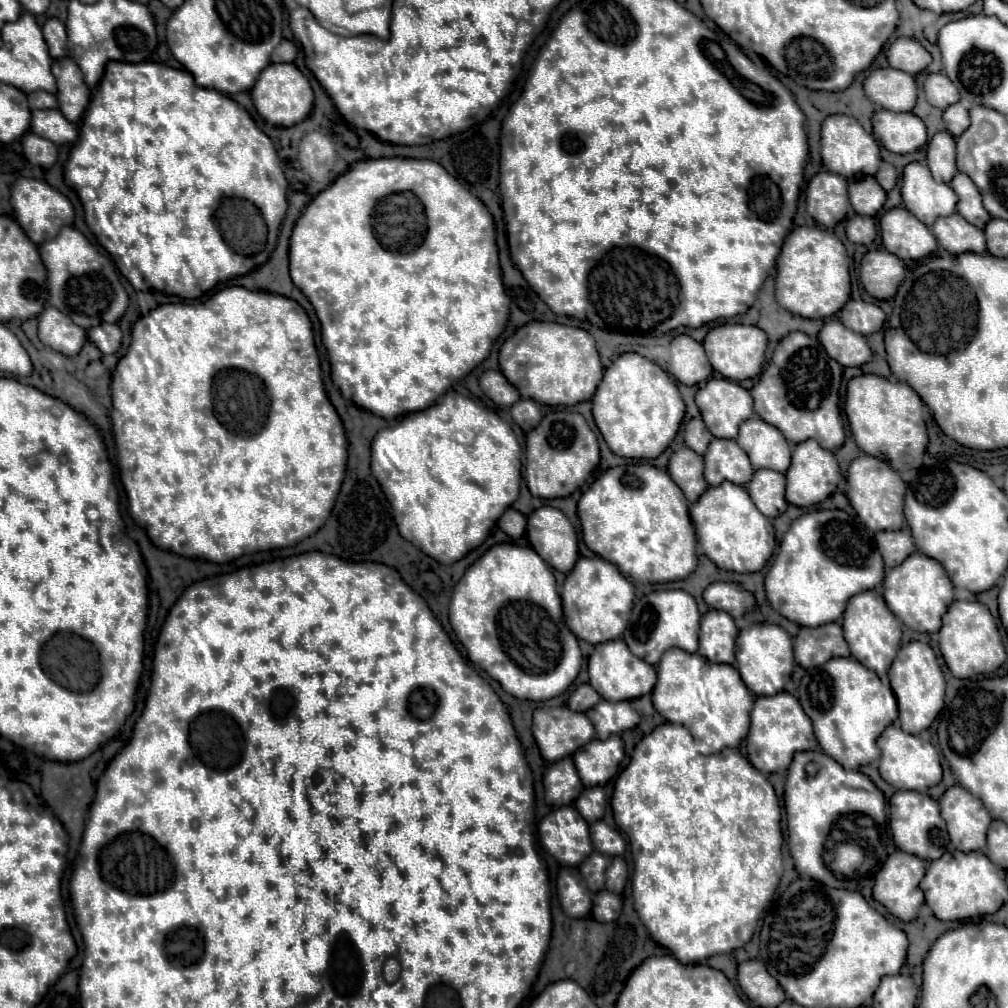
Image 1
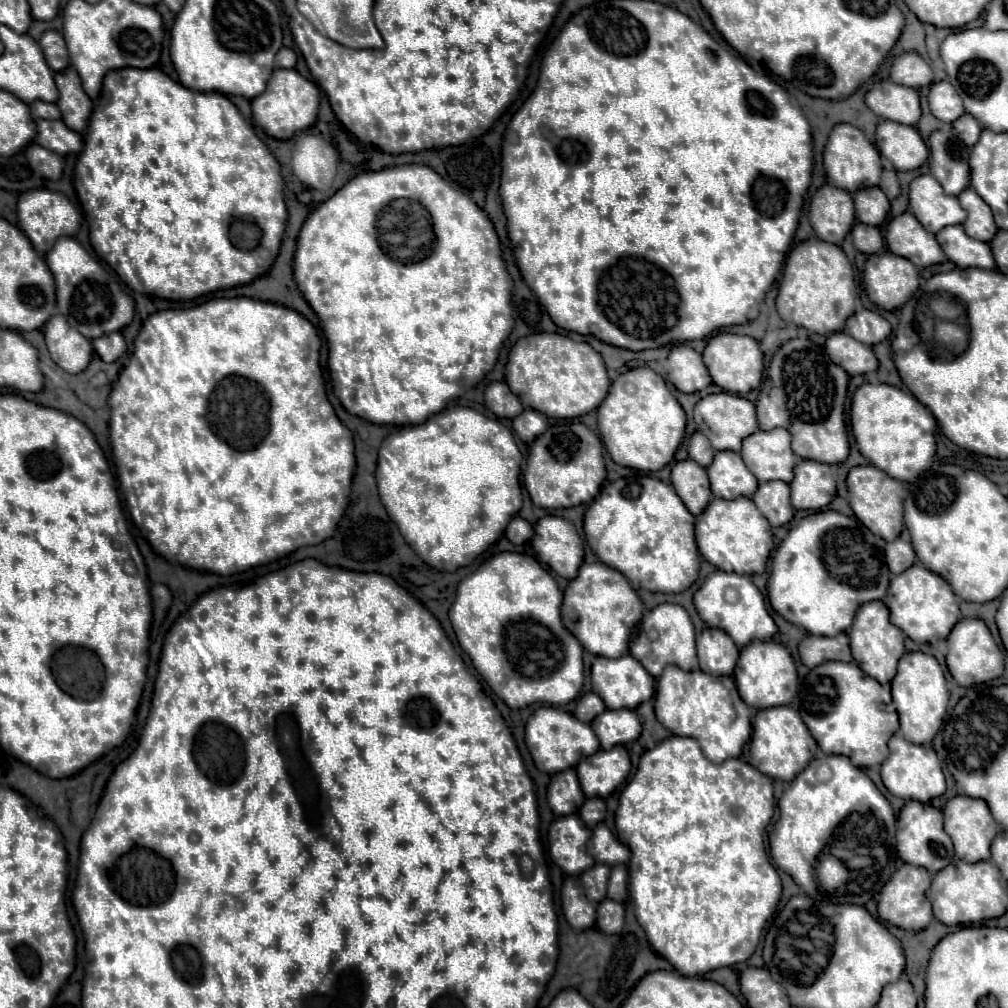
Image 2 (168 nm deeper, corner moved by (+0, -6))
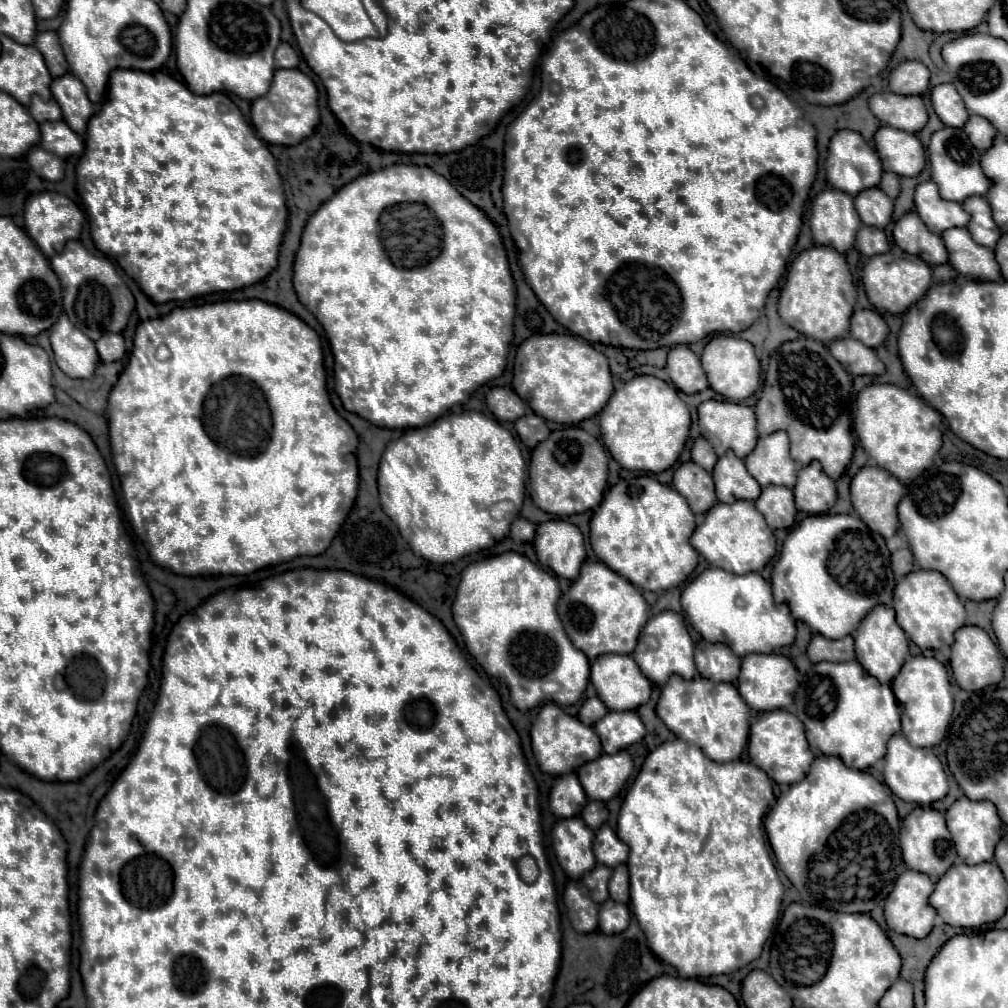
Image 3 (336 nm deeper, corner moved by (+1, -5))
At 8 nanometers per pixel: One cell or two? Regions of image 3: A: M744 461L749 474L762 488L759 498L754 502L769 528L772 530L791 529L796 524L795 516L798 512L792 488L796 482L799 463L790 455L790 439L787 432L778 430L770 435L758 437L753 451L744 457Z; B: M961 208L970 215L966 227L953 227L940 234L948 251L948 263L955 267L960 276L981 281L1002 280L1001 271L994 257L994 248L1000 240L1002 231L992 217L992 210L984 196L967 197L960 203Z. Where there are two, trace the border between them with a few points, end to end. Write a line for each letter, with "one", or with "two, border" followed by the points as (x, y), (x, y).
A: two, border (762, 488), (767, 484), (784, 485), (791, 488)
B: two, border (965, 228), (975, 241), (993, 249)

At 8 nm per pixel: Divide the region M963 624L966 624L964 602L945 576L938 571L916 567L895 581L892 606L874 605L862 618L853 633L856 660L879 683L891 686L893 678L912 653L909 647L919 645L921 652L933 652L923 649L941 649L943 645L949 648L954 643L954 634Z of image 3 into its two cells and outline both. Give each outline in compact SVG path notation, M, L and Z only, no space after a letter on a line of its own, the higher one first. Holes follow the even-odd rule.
M916 567L911 573L895 581L892 608L897 624L908 635L913 647L921 647L921 652L933 652L923 649L941 649L943 645L949 648L954 643L957 629L966 624L966 610L962 598L957 596L953 586L938 571Z
M874 605L869 613L862 618L860 625L857 626L854 636L854 653L858 664L871 677L875 677L879 683L891 686L893 678L899 674L899 670L904 665L906 658L911 655L909 647L912 649L910 640L905 631L896 622L895 611L892 606Z

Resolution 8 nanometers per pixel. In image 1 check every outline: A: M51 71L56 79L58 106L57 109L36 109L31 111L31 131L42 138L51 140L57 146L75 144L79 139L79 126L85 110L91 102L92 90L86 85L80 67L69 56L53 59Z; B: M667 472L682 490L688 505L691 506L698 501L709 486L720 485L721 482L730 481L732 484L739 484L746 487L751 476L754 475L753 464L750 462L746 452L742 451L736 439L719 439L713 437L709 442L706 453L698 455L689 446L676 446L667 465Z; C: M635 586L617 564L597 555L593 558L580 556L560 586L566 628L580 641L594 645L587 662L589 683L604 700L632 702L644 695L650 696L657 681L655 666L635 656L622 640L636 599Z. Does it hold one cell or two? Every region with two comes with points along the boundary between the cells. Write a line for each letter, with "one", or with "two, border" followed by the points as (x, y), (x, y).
A: two, border (58, 108), (65, 117), (78, 126)
B: two, border (703, 455), (702, 473), (709, 485)
C: two, border (621, 637), (607, 641), (594, 645)

